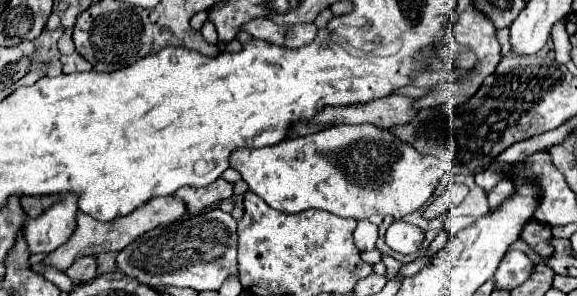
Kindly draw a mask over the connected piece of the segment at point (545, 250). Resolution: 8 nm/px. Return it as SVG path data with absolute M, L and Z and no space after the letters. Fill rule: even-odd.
M531 220L531 224L523 230L521 238L527 244L531 244L541 256L551 256L553 254L553 248L547 244L549 238L551 238L551 228L549 226L543 226L543 224Z

